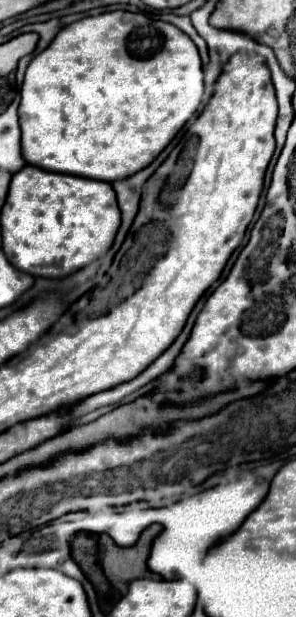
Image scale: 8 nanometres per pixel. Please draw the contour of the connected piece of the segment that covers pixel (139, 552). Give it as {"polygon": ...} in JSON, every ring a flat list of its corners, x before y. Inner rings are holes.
{"polygon":[[150,525,142,531,140,539,132,547,118,547,108,535,100,535,98,539,98,557,110,585,122,595,128,589,128,583,138,577,160,579,146,567,150,547,154,537,160,533,160,525]]}

